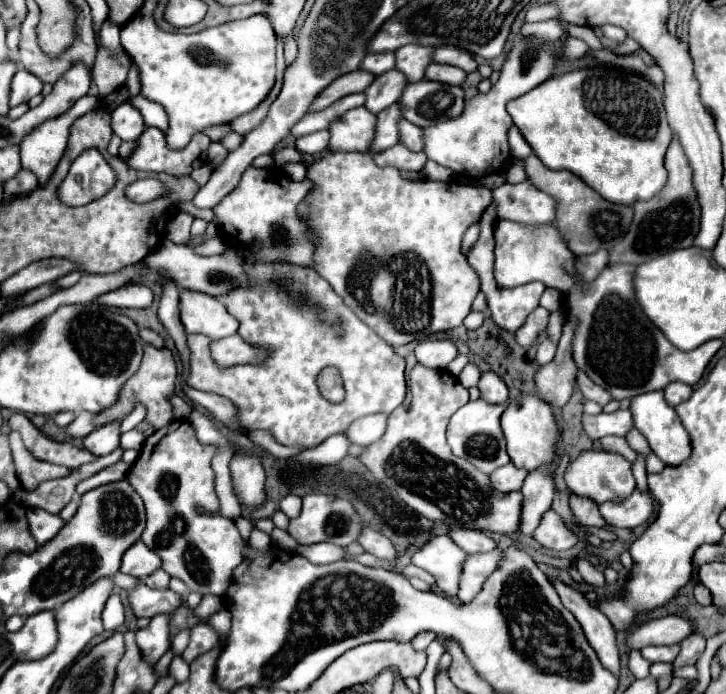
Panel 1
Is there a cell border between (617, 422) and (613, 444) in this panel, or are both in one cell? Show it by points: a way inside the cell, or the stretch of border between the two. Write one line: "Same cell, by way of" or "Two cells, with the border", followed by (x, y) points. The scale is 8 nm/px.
Two cells, with the border (597, 442), (601, 438), (607, 436), (626, 437)

